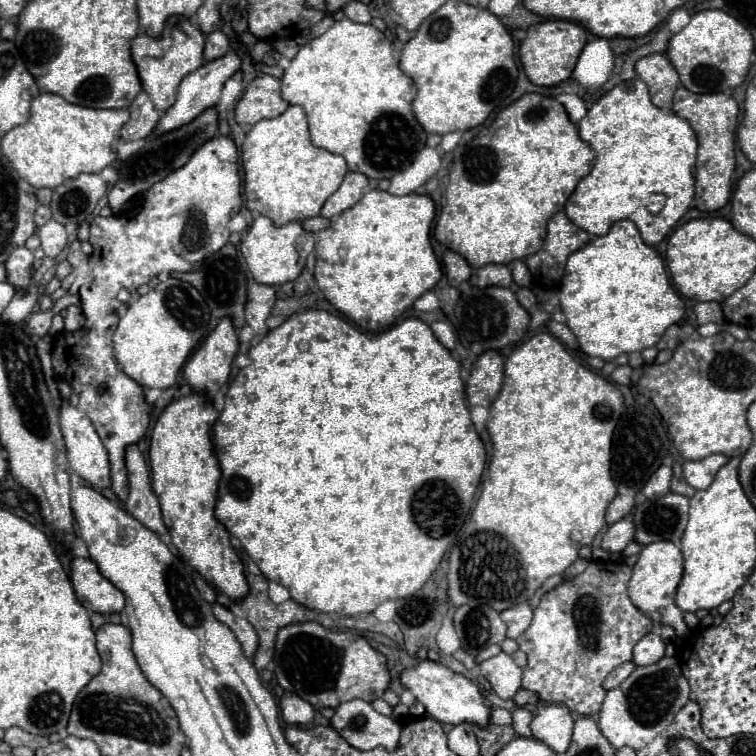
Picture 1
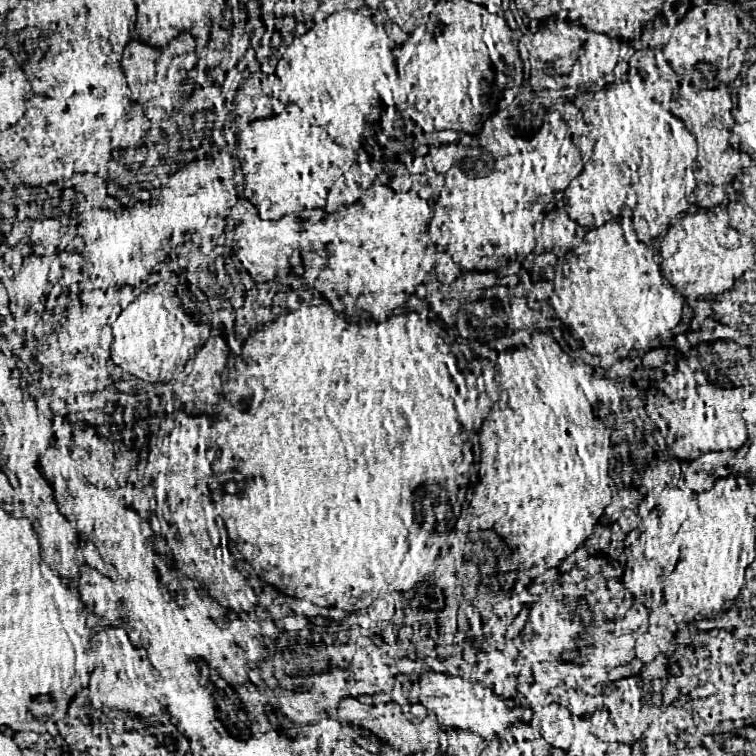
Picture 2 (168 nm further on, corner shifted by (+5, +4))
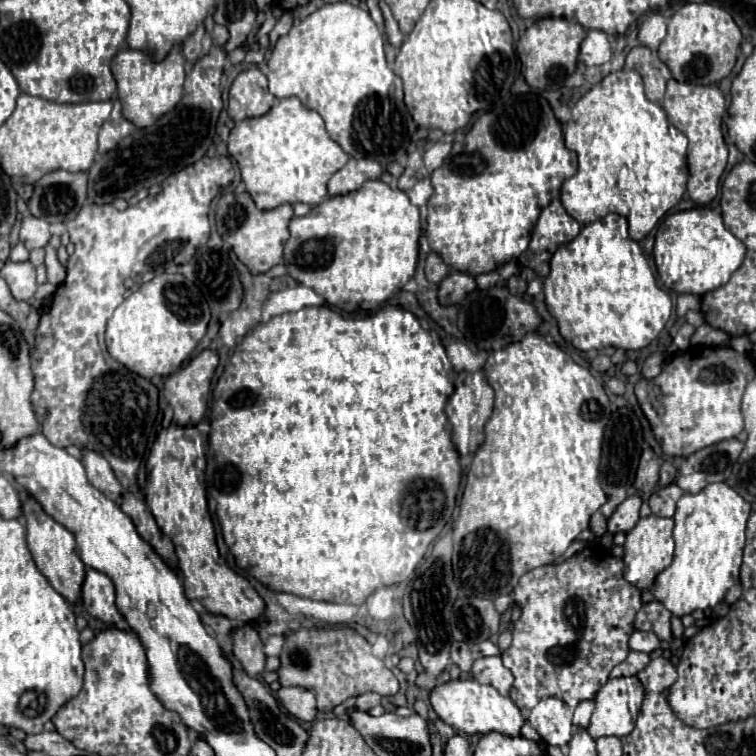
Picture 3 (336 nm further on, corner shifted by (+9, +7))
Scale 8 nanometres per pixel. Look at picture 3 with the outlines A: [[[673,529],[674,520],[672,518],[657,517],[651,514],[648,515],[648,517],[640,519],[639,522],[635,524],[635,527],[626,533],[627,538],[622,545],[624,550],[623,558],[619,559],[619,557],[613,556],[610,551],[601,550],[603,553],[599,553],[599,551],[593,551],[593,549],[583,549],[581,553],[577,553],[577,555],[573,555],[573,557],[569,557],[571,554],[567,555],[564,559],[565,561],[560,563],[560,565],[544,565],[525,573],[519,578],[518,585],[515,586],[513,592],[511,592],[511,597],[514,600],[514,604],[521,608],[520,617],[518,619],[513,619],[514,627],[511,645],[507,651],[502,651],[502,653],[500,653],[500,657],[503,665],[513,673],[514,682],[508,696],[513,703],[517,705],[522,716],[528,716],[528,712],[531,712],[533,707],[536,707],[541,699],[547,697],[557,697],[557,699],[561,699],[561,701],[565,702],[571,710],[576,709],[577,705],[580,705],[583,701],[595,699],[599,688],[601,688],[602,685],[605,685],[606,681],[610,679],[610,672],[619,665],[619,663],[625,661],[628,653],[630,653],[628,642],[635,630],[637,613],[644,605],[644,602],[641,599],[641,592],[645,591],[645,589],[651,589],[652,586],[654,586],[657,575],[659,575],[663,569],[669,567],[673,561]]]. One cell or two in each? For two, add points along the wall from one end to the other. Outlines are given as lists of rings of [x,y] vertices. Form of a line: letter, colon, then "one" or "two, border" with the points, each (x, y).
A: two, border (622, 558), (623, 577), (640, 592)

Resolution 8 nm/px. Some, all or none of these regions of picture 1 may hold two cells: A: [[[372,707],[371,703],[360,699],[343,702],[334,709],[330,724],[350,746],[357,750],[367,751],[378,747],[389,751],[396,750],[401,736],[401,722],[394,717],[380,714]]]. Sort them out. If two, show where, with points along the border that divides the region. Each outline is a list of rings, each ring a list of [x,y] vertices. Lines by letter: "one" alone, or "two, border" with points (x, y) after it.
A: one

